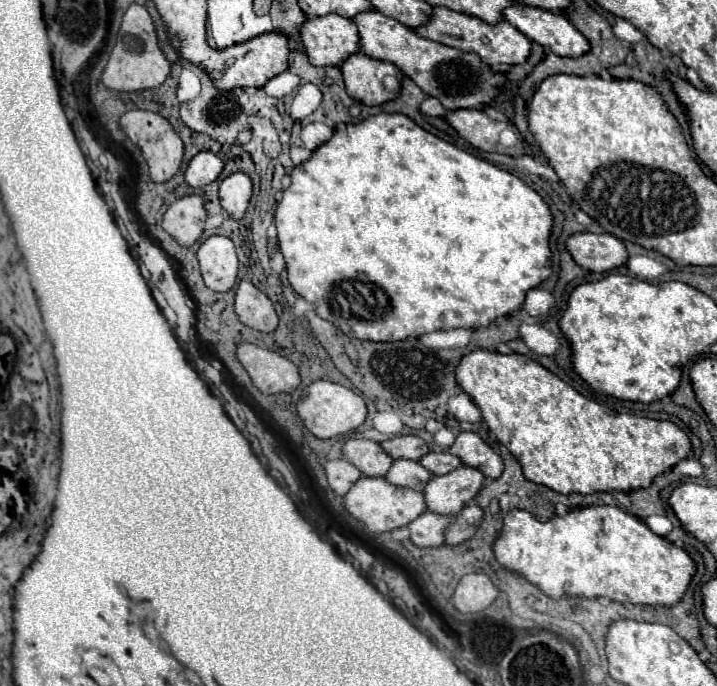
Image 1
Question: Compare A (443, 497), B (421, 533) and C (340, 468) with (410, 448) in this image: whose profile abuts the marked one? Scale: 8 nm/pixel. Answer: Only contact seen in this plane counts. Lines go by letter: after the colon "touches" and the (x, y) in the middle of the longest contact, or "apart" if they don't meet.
A: apart
B: apart
C: apart

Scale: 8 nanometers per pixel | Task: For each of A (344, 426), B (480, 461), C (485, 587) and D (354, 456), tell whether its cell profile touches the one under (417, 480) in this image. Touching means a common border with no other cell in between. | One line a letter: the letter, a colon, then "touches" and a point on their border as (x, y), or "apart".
A: apart
B: apart
C: apart
D: touches (389, 468)

